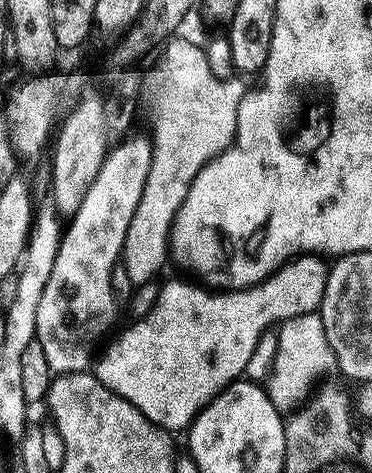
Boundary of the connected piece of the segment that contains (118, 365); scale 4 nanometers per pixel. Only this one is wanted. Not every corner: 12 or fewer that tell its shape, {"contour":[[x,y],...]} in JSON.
{"contour":[[326,262],[244,289],[162,284],[95,376],[188,430],[270,327],[320,310]]}

